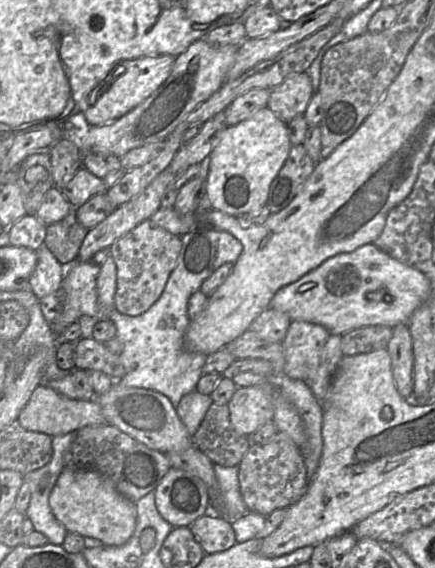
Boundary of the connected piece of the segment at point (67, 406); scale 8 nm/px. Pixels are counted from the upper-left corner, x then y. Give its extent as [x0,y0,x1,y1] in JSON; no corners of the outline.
[18,384,106,435]

